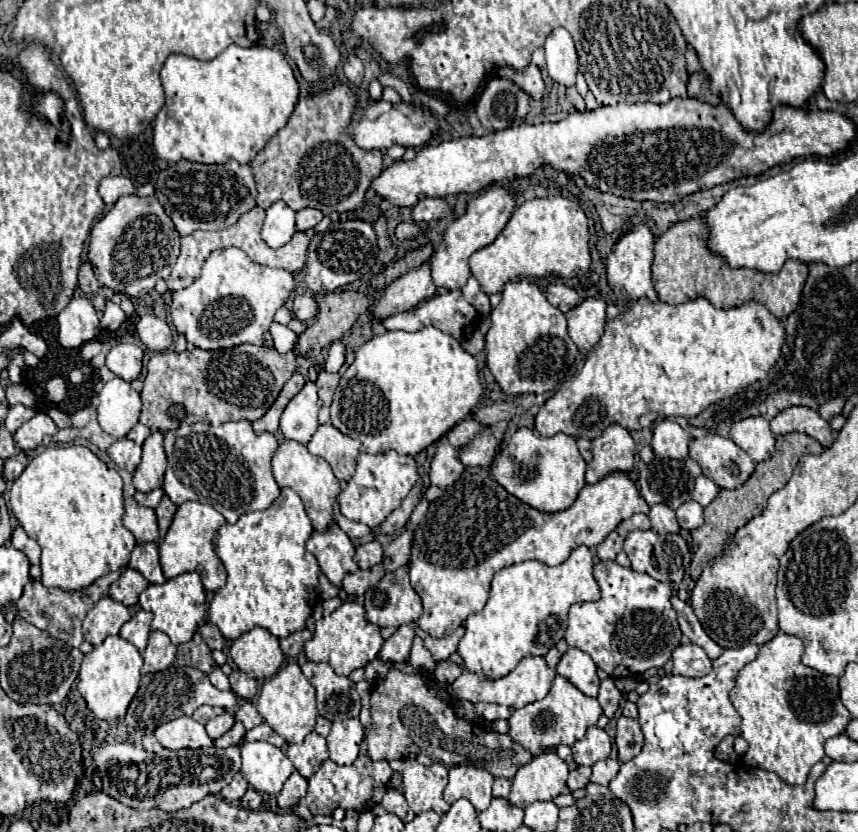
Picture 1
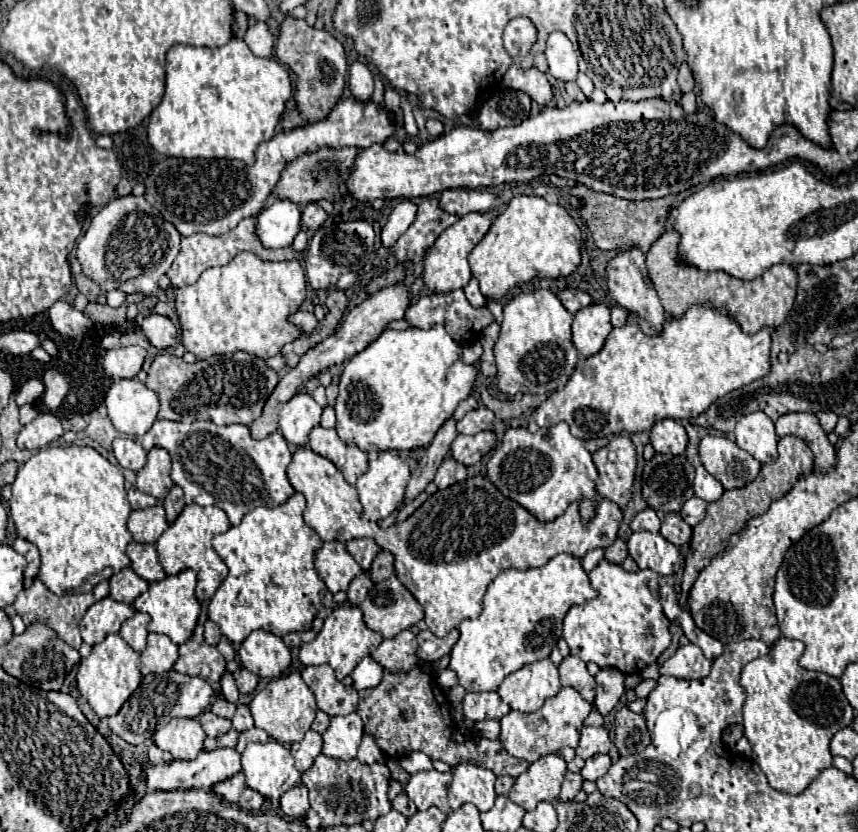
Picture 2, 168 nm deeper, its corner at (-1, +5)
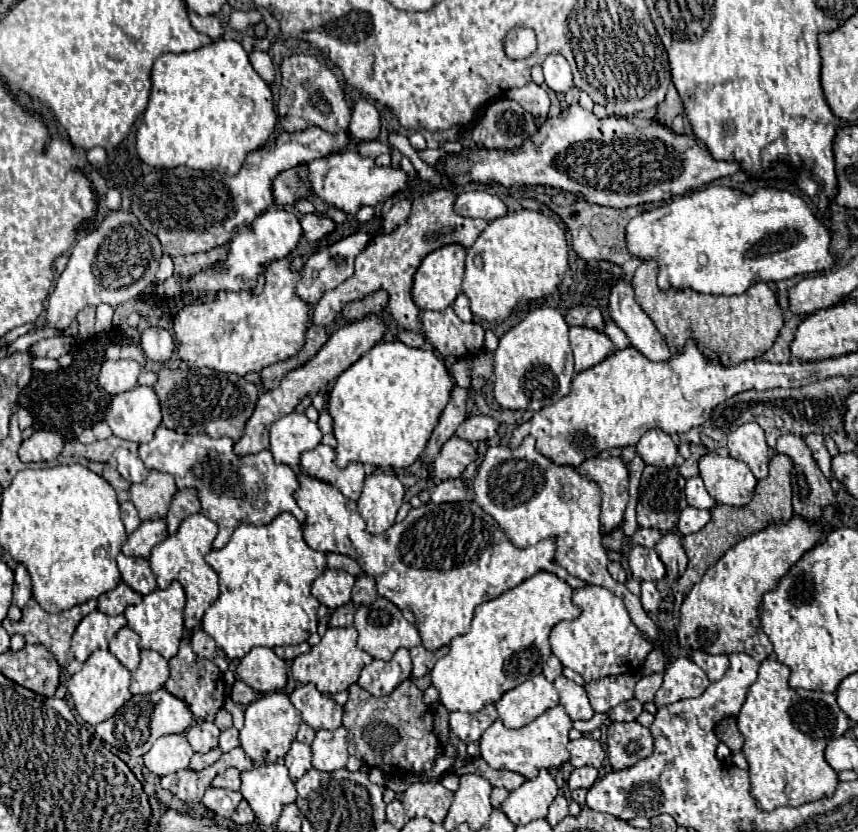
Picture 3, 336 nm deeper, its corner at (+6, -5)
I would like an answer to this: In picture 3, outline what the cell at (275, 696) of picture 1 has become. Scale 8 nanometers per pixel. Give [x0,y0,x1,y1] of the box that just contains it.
[239,690,303,764]

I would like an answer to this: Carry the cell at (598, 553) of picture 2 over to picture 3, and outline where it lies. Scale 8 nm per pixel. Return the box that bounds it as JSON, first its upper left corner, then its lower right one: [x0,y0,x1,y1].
[473,436,665,676]

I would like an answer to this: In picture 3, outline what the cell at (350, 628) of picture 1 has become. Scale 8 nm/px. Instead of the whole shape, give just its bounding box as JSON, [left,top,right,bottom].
[291,626,373,694]

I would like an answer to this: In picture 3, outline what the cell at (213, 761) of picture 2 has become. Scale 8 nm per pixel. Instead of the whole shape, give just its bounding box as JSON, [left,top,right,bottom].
[211,768,241,790]

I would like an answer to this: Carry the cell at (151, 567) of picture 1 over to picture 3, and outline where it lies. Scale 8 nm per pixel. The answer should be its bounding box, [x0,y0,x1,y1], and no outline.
[117,554,157,596]

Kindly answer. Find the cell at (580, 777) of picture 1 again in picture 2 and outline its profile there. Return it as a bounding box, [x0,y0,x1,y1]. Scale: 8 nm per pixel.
[558,772,582,802]

